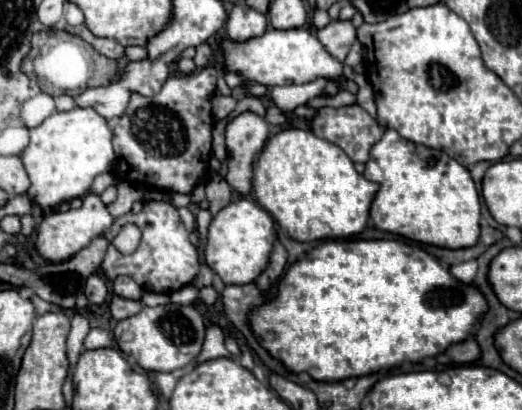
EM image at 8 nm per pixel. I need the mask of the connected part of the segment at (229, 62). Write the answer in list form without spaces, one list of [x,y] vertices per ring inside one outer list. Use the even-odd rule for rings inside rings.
[[[272,28],[272,30],[266,30],[262,36],[256,36],[244,42],[224,38],[220,46],[222,46],[226,72],[240,74],[246,80],[254,80],[270,88],[278,84],[304,84],[318,76],[336,78],[342,74],[342,64],[330,58],[330,54],[326,54],[318,38],[304,28],[294,28],[294,30]]]

